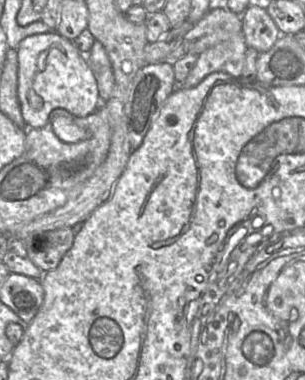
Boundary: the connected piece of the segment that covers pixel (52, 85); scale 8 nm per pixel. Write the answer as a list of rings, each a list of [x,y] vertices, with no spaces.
[[[51,31],[26,37],[19,43],[16,51],[18,59],[17,96],[27,128],[43,128],[48,123],[51,112],[58,108],[77,117],[86,117],[99,109],[102,101],[99,97],[94,72],[86,54],[80,53],[72,41],[63,38],[55,31]]]

